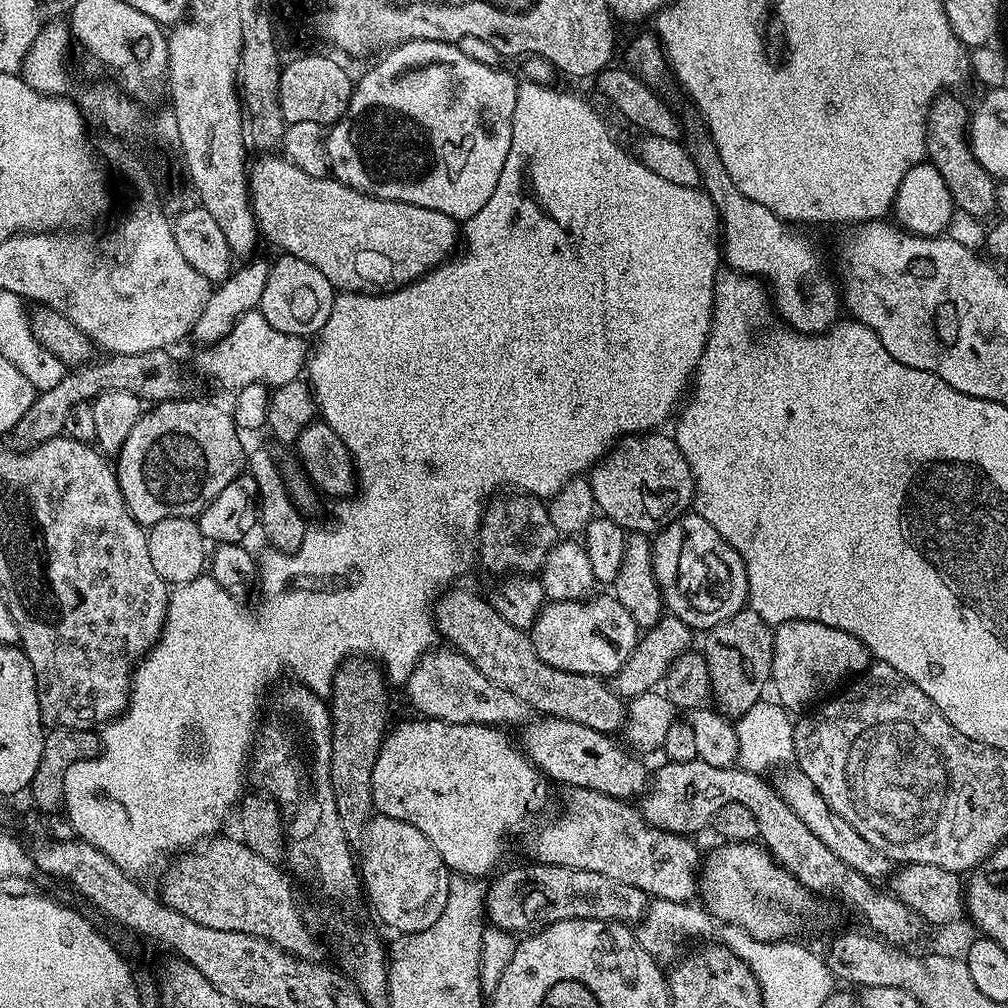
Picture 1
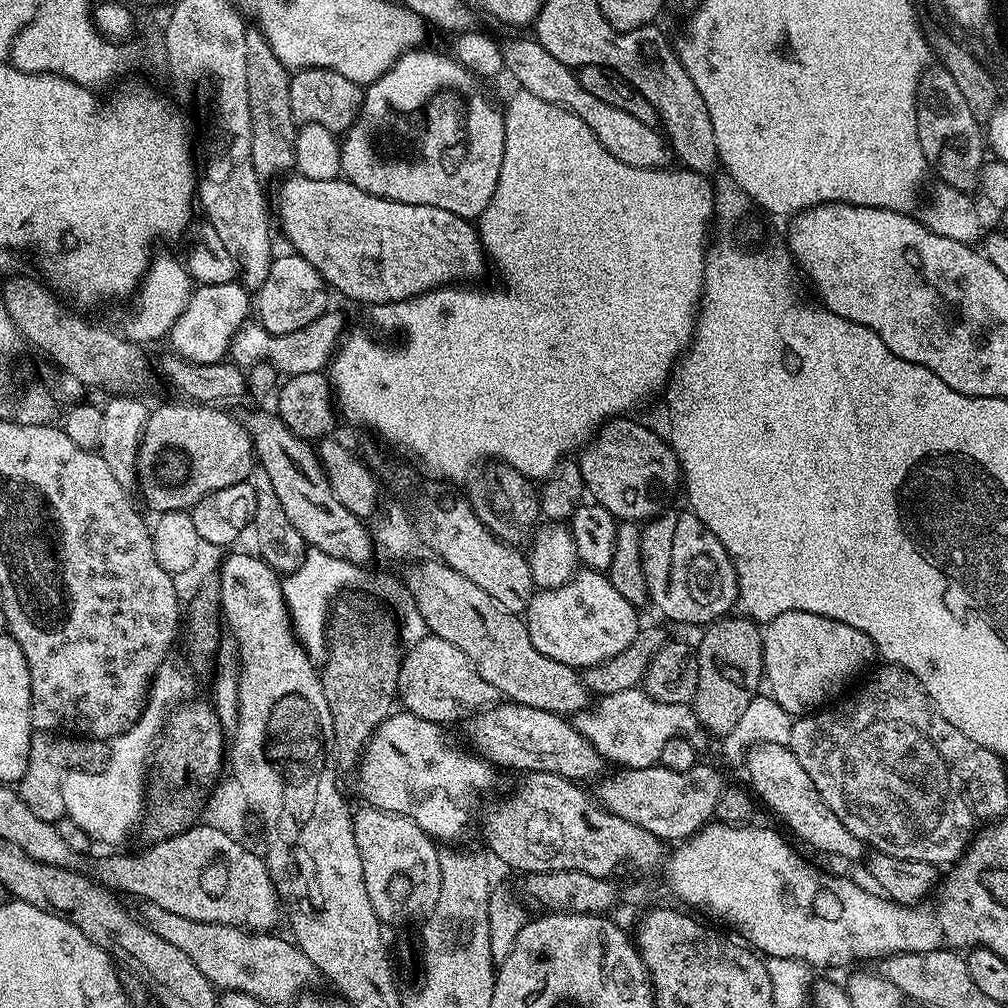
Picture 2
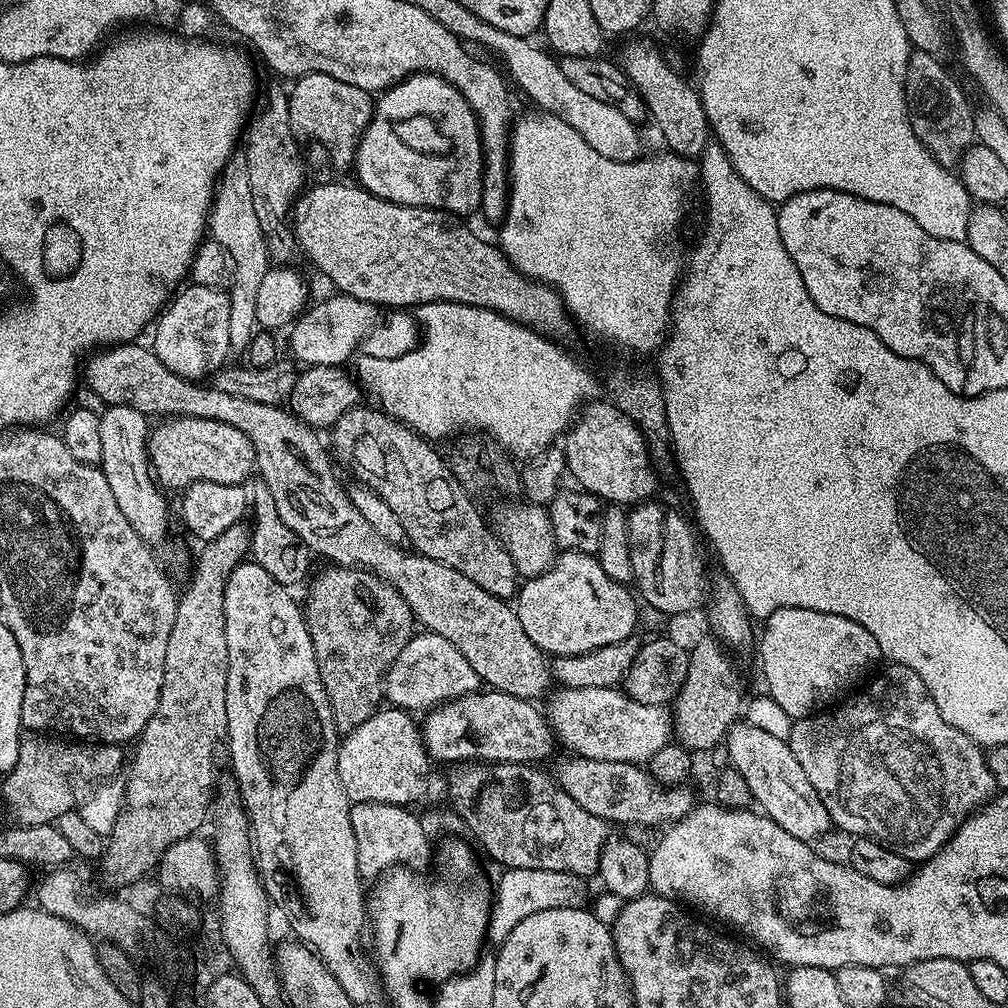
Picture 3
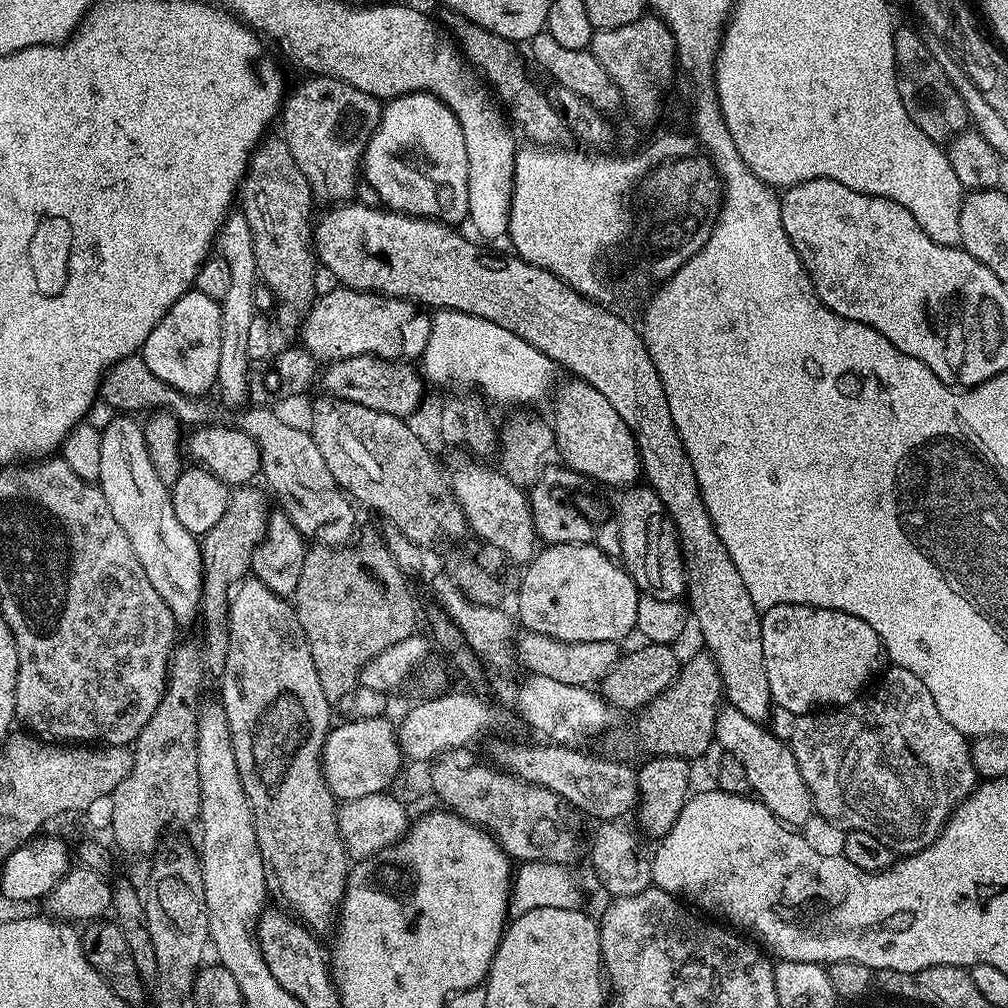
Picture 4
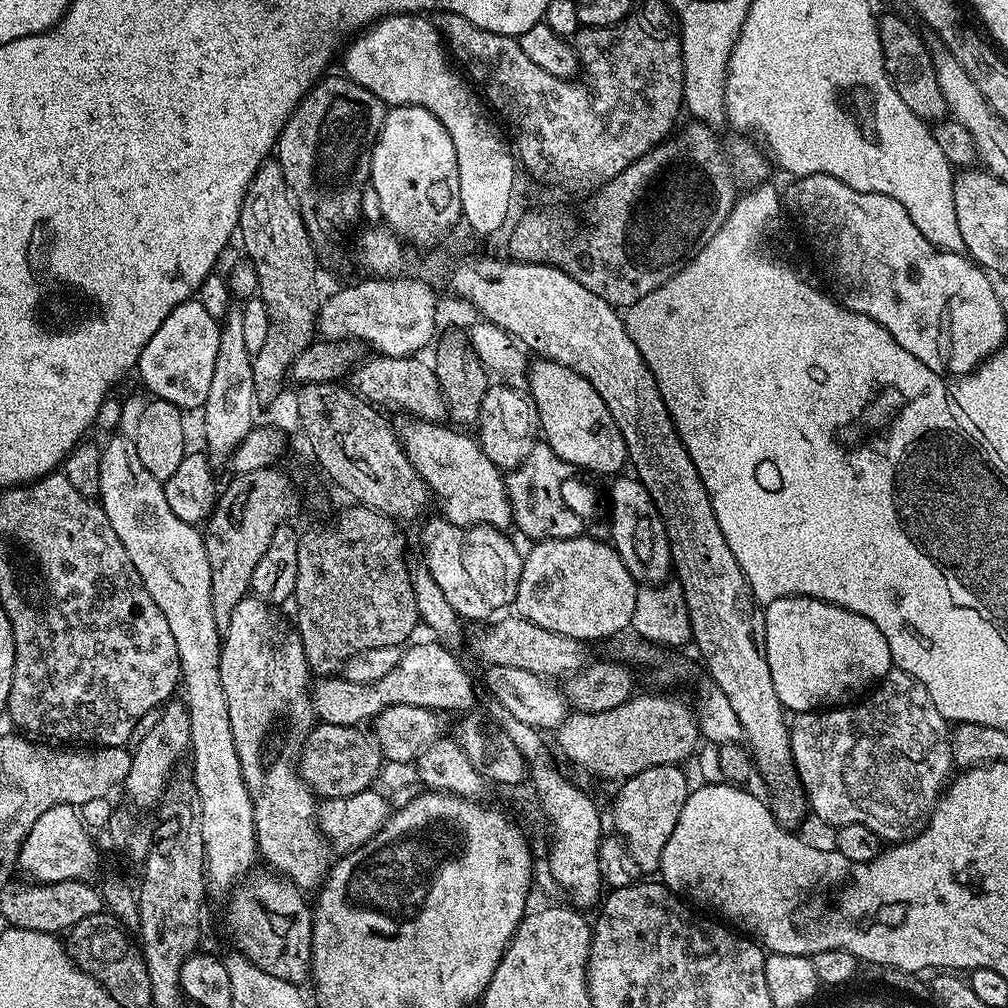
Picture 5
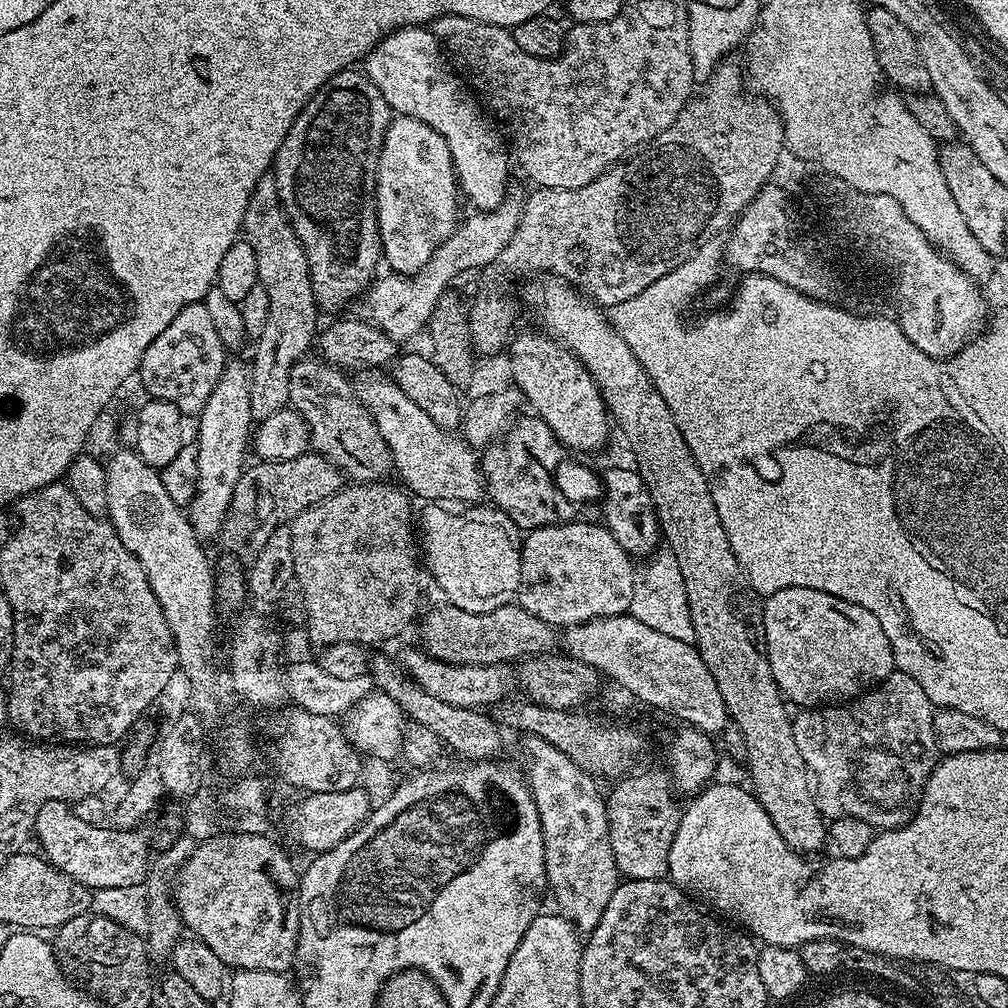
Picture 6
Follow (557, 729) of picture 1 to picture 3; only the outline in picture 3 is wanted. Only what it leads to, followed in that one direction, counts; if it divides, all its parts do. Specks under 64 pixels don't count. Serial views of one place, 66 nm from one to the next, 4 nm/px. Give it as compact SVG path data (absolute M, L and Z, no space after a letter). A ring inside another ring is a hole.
M481 690L471 692L468 696L459 696L457 700L448 700L431 709L423 717L424 746L436 762L482 760L489 764L539 765L539 760L546 759L558 748L558 741L547 715L541 709L539 712L536 706L533 701L495 690Z

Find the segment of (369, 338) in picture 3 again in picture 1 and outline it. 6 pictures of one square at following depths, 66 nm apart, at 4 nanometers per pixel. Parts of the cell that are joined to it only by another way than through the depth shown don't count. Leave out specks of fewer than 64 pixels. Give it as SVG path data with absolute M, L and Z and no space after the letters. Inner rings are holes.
M258 310L242 313L228 334L212 344L201 347L196 356L195 371L201 377L213 380L224 388L237 390L251 383L267 385L269 389L281 388L286 382L301 379L306 368L305 337L291 336L271 328Z

